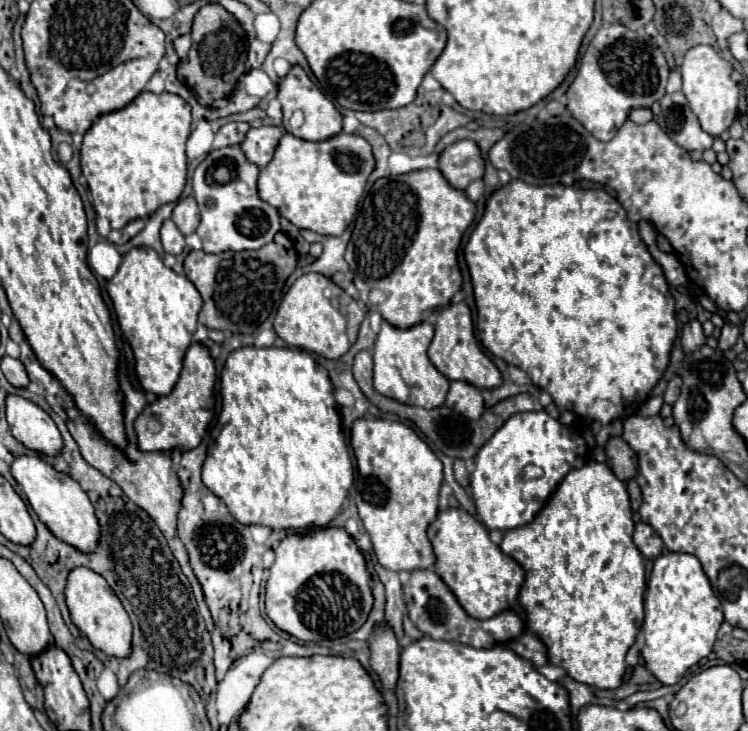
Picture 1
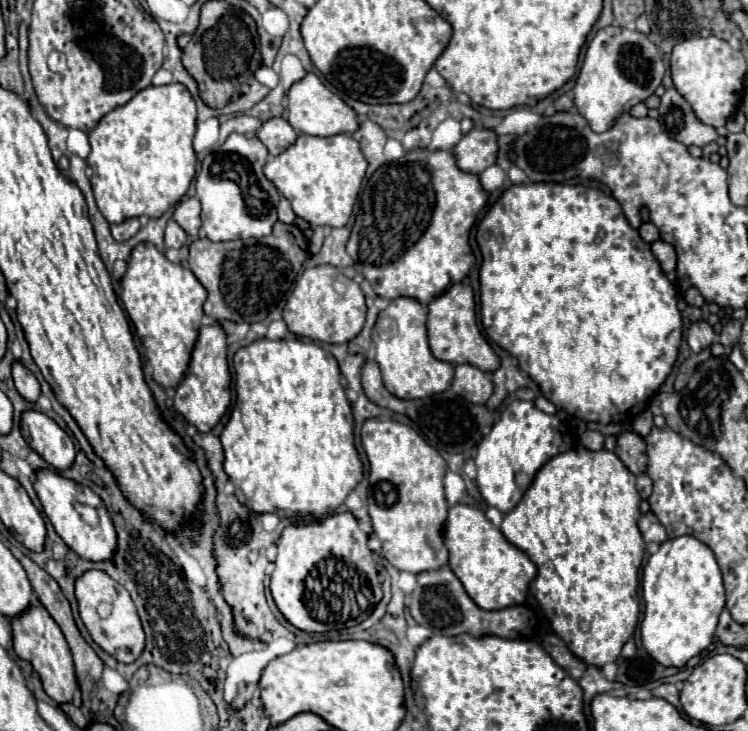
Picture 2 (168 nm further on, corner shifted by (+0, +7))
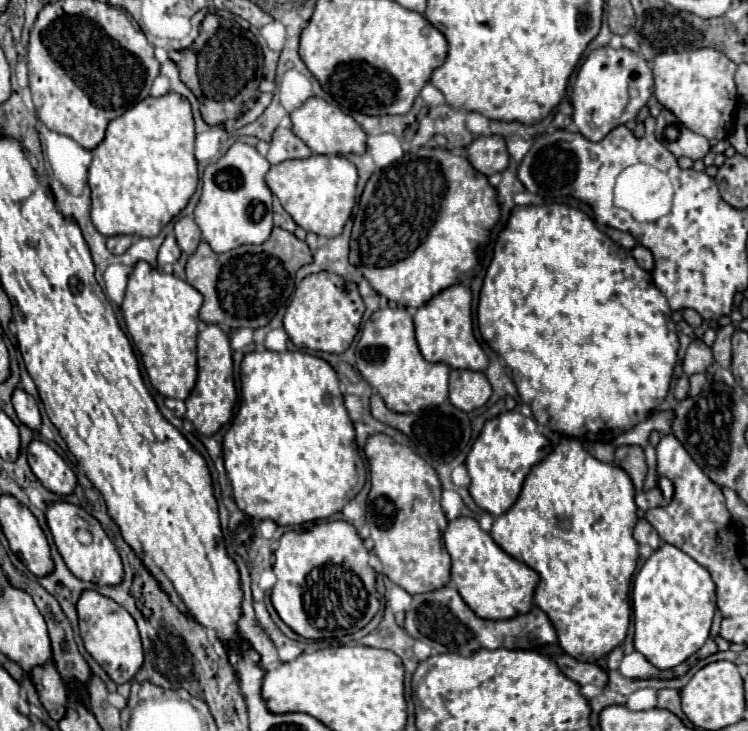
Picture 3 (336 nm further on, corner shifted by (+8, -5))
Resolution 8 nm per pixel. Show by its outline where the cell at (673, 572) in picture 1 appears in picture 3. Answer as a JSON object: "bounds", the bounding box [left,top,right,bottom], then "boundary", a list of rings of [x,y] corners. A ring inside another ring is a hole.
{"bounds":[633,544,715,670],"boundary":[[[663,544],[633,580],[634,648],[655,668],[669,670],[693,656],[709,638],[715,614],[715,584],[709,572],[677,546]]]}

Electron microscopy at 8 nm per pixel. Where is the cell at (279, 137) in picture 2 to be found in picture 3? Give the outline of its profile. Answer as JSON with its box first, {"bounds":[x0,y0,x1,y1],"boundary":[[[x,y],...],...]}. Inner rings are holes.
{"bounds":[267,128,313,164],"boundary":[[[277,128],[273,132],[273,138],[271,138],[271,148],[267,152],[267,160],[269,164],[279,164],[283,160],[291,160],[291,158],[307,158],[311,156],[313,152],[287,128]]]}

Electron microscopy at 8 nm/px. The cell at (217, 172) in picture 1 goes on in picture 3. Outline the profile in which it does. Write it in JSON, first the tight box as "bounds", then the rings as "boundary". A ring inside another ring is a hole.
{"bounds":[195,142,273,252],"boundary":[[[235,142],[217,162],[209,164],[201,178],[201,198],[195,206],[195,222],[201,230],[201,238],[211,246],[213,252],[229,252],[241,244],[263,244],[273,230],[273,214],[271,214],[271,190],[265,184],[265,174],[271,164],[249,144]]]}

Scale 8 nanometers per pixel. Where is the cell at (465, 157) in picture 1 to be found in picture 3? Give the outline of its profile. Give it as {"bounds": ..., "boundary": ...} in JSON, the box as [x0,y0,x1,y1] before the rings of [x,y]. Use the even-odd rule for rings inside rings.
{"bounds":[467,136,509,176],"boundary":[[[477,136],[467,146],[467,160],[477,172],[491,176],[507,168],[509,154],[505,142],[499,136]]]}

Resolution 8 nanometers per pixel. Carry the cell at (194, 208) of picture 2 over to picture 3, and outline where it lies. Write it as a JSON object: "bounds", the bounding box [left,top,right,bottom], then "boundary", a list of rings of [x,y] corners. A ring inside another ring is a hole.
{"bounds":[175,216,201,254],"boundary":[[[183,216],[183,218],[179,218],[175,222],[175,240],[177,240],[177,244],[181,246],[181,250],[185,254],[193,254],[195,252],[199,240],[201,240],[201,232],[199,232],[199,228],[197,228],[193,218]]]}

